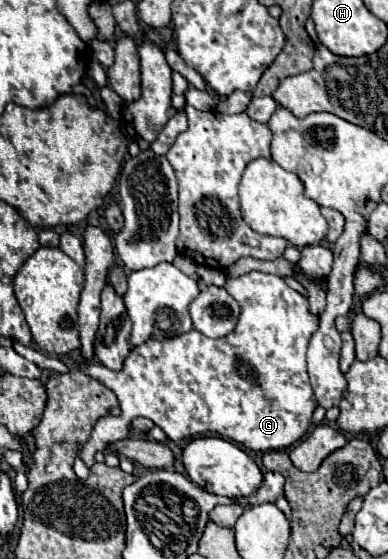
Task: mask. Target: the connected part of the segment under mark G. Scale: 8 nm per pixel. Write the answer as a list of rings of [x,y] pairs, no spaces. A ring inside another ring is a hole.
[[[249,272],[239,278],[227,278],[225,290],[239,302],[241,316],[237,328],[227,334],[225,338],[211,340],[205,334],[191,330],[179,336],[171,336],[165,340],[147,340],[141,346],[135,346],[131,354],[125,358],[121,370],[109,370],[99,362],[79,362],[79,368],[111,388],[121,404],[121,416],[101,418],[91,438],[79,450],[79,458],[91,468],[93,454],[103,450],[107,444],[127,438],[131,420],[137,416],[145,416],[153,420],[171,440],[195,438],[205,434],[219,434],[225,440],[233,440],[247,450],[267,452],[267,450],[281,450],[295,444],[309,428],[311,414],[317,406],[313,388],[309,384],[307,374],[307,344],[313,332],[319,326],[319,316],[309,314],[309,302],[303,294],[289,288],[279,276],[263,274],[263,272]]]

